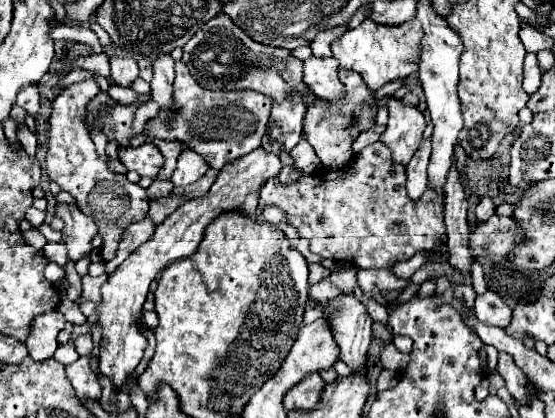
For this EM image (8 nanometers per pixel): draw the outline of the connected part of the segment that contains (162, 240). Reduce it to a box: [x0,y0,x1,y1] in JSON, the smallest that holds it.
[98,148,282,400]

